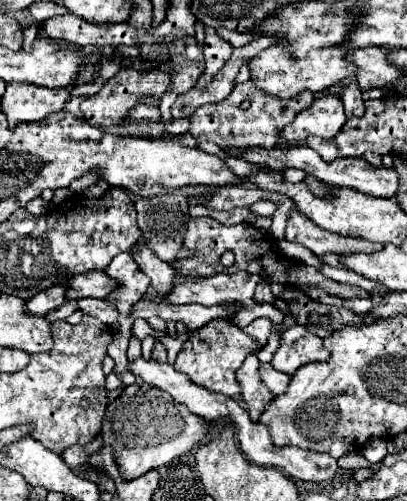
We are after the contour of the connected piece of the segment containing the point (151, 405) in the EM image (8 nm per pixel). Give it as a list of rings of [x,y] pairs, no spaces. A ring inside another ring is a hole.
[[[151,387],[137,395],[121,393],[113,403],[109,403],[103,425],[97,431],[95,439],[101,439],[103,447],[113,449],[113,459],[119,467],[121,479],[131,481],[185,455],[193,445],[209,435],[209,429],[211,425],[203,417],[191,413],[185,405],[177,403],[163,389]]]

